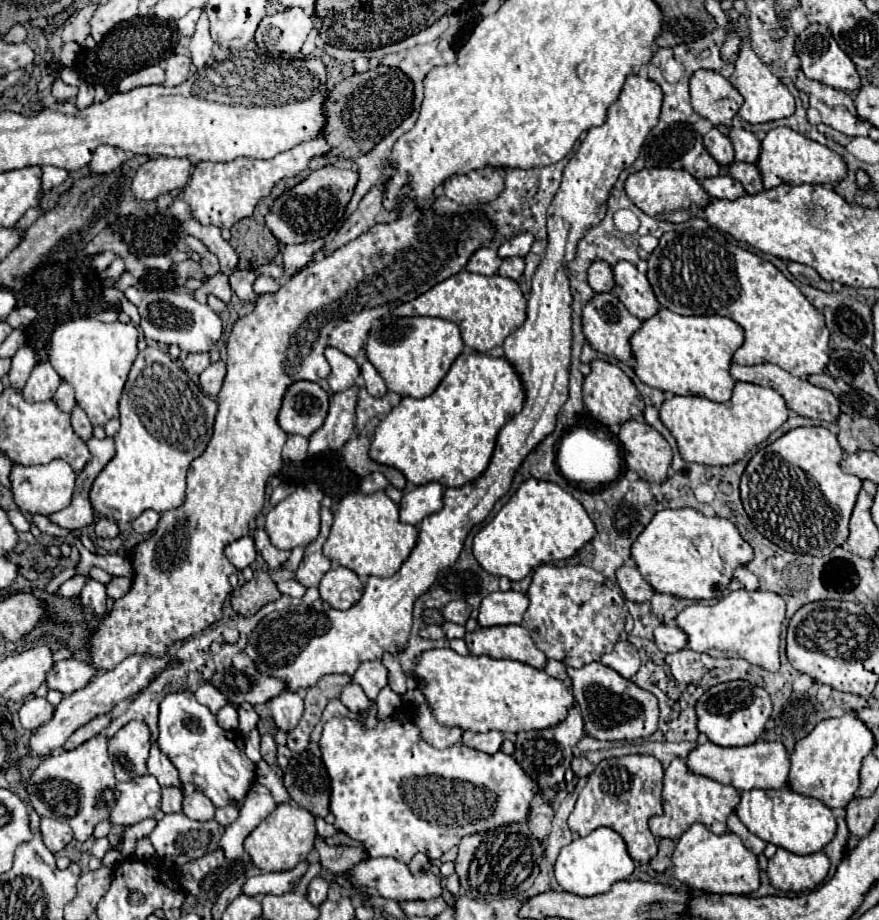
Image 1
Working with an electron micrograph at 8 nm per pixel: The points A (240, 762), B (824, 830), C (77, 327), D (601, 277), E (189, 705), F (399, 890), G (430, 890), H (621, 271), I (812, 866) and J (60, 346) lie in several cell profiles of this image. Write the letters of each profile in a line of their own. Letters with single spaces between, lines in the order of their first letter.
A E
B
C J
D
F G
H
I

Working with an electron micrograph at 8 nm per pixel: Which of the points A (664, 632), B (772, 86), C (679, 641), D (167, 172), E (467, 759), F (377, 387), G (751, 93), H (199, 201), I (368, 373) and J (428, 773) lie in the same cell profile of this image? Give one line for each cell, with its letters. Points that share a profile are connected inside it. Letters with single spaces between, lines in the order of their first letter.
A C
B G
D
E J
F I
H

